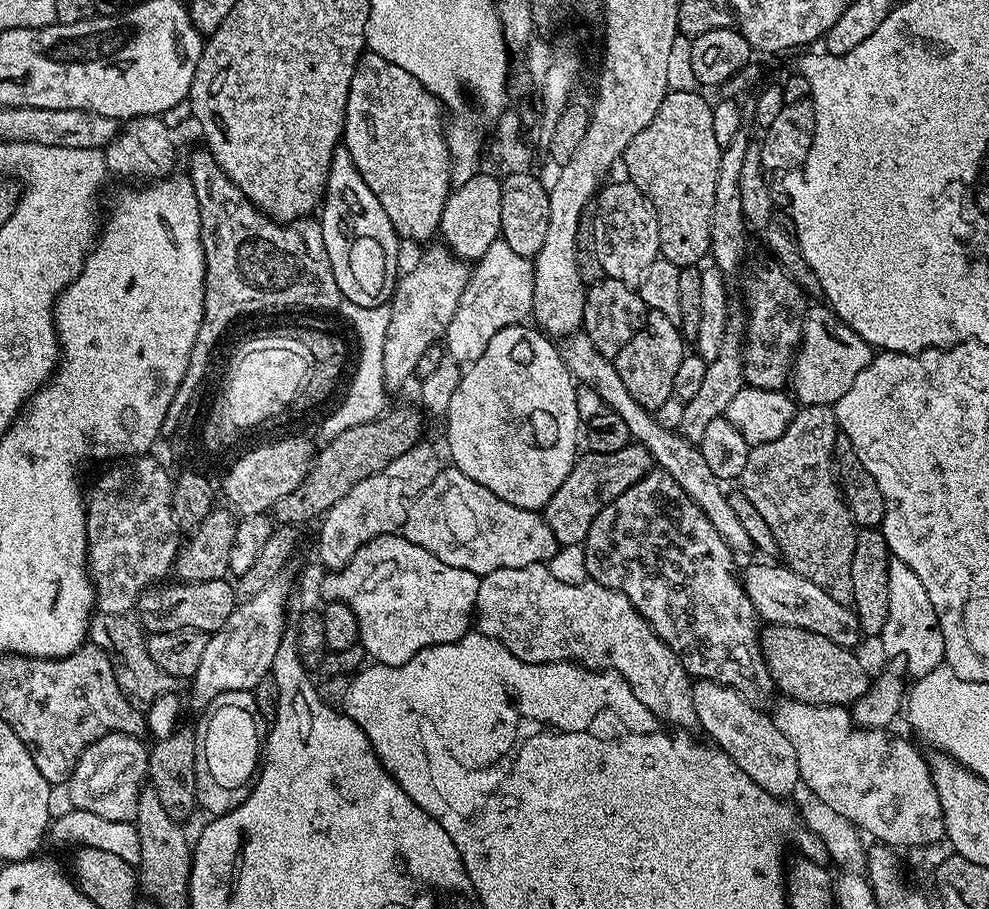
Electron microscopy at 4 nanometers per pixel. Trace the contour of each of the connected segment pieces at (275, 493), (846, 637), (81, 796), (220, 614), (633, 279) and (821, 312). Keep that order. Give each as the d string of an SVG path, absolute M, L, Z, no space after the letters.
M288 436L285 440L272 440L269 444L250 449L245 456L233 462L232 469L224 476L224 496L229 500L227 503L241 517L267 513L278 501L286 498L286 494L290 494L290 490L294 490L302 478L306 478L313 459L314 447L304 436Z
M762 562L752 564L742 572L742 583L750 602L754 602L761 621L769 625L786 624L798 626L802 630L810 630L814 634L822 634L830 638L830 642L838 642L844 648L855 649L856 643L862 640L860 623L855 611L842 602L834 602L822 586L814 586L810 578L802 578L793 568L780 562Z
M107 732L102 738L95 740L76 760L72 777L68 779L69 805L78 810L86 810L88 814L98 814L98 818L110 818L110 822L132 822L136 819L138 798L141 788L145 787L148 774L148 748L139 736L127 736L121 732Z
M227 579L168 583L157 583L140 595L138 608L148 615L143 618L142 624L149 633L193 628L211 634L226 626L226 618L230 618L230 614L236 609L237 589L231 583L228 585Z
M605 183L595 197L594 242L605 277L636 286L660 256L660 227L648 197L635 184L623 183Z
M816 302L812 305L804 313L804 329L792 365L790 388L801 405L835 406L838 398L854 386L854 378L858 378L860 371L871 362L874 349L861 336L854 334L854 330L850 330L850 326L846 326L846 322L842 322L842 318L838 318L827 303Z

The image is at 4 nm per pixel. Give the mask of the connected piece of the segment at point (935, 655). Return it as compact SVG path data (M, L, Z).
M895 558L888 561L888 581L890 614L886 614L886 626L879 634L878 643L884 647L886 655L897 656L898 659L904 660L902 668L909 677L919 678L930 674L930 670L945 663L944 639L938 614L934 614L934 606L930 602L930 594L926 594L922 578L918 578L918 574L914 574L914 570L906 566L906 562Z

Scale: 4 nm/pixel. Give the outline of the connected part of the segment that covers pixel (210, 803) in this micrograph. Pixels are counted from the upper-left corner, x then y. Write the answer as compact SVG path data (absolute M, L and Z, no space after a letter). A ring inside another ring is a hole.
M230 690L226 694L218 694L218 698L214 698L208 703L207 708L203 709L200 720L200 728L195 729L196 733L196 802L201 809L205 808L209 813L209 817L215 818L226 814L230 810L234 810L242 802L246 802L246 798L252 793L252 785L258 775L258 769L262 763L262 753L264 750L264 737L266 735L266 718L258 710L258 702L255 695L251 691L243 692L242 690Z

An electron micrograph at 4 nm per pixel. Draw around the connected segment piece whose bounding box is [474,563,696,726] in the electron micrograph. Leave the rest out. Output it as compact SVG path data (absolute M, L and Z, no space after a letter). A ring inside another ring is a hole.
M547 563L518 566L517 568L499 568L490 574L480 577L478 598L476 599L475 623L484 635L502 642L522 662L531 664L549 664L555 660L571 660L597 670L621 672L634 690L634 698L651 710L656 719L672 726L690 726L696 724L694 698L692 697L693 681L682 662L658 638L658 634L648 625L648 620L638 614L636 607L622 594L613 588L607 588L591 578L578 586L566 586L550 574Z

